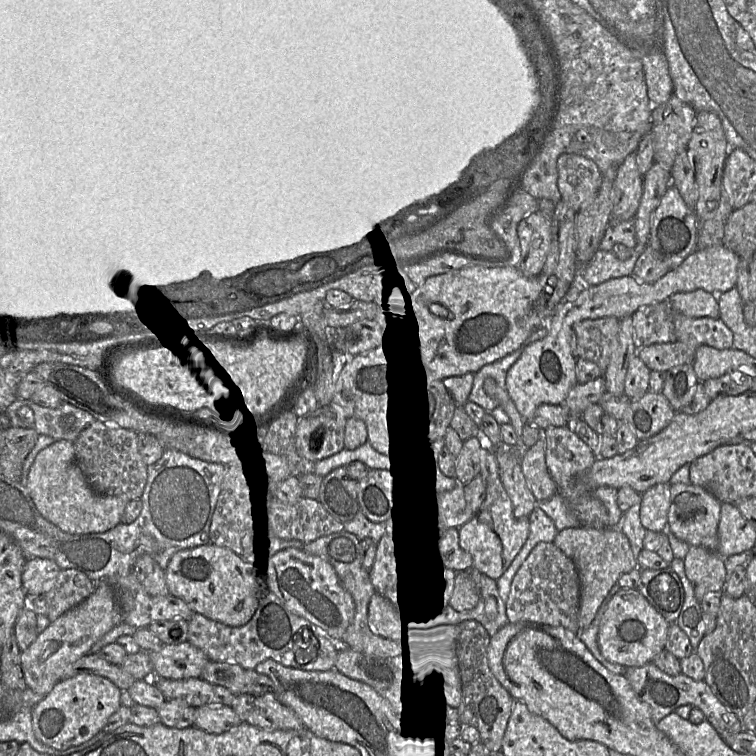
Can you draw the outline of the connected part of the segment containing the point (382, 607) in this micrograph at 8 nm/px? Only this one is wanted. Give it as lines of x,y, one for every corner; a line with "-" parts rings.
376,592
369,601
368,623
371,630
379,636
392,640
401,640
406,636
391,604

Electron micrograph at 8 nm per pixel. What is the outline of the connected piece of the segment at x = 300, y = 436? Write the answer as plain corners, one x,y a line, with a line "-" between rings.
319,407
315,412
298,418
295,447
308,463
331,457
344,449
346,418
333,408

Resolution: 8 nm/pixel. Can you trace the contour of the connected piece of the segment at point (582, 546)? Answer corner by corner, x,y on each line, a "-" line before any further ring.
566,528
558,531
553,544
557,546
566,556
571,558
578,570
580,578
580,610
579,610
579,635
586,629
594,619
603,600
606,598
611,588
617,583
619,577
638,567
637,554
631,548
627,536
616,528

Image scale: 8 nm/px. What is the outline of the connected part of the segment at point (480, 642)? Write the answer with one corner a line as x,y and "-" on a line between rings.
477,620
455,623
454,660
459,676
459,701
455,707
456,722
479,731
480,742
492,753
502,748
502,740
512,711
514,699
495,678
488,665
487,648
491,636

